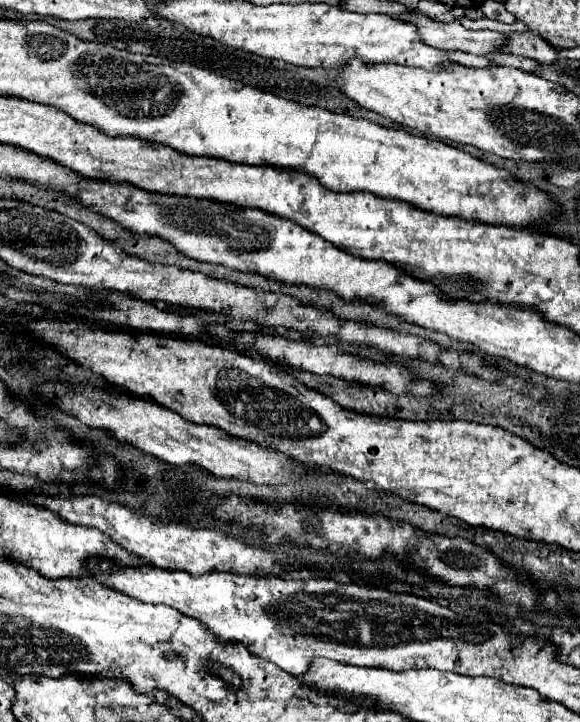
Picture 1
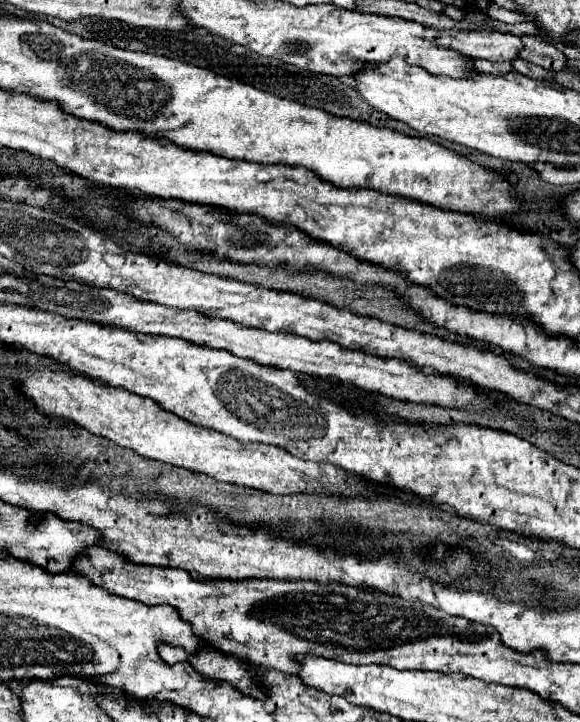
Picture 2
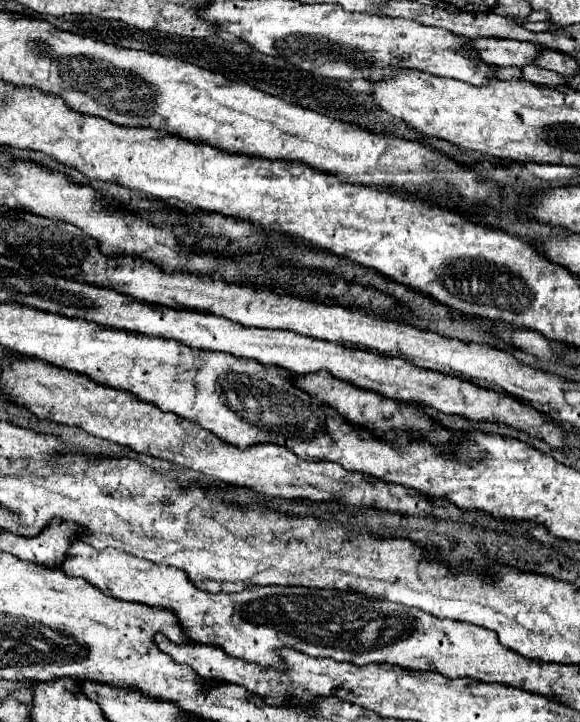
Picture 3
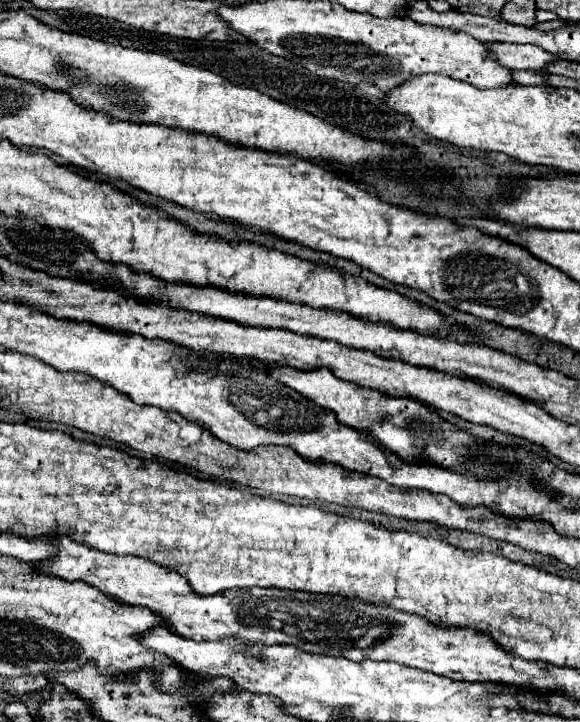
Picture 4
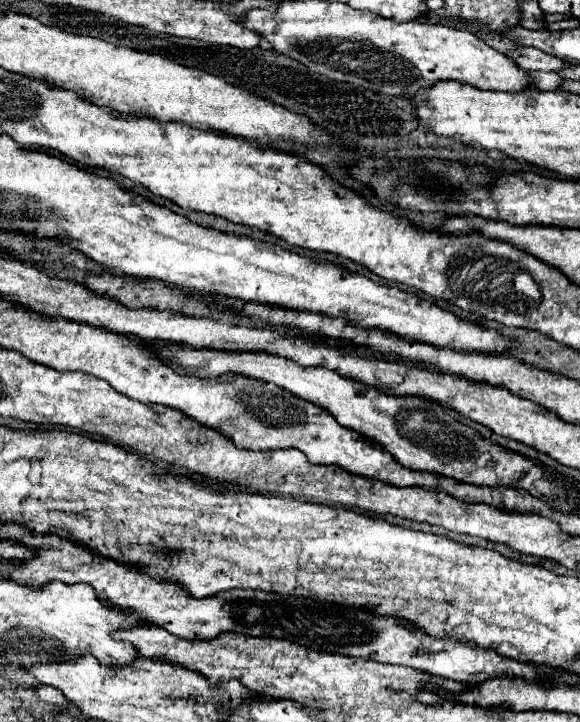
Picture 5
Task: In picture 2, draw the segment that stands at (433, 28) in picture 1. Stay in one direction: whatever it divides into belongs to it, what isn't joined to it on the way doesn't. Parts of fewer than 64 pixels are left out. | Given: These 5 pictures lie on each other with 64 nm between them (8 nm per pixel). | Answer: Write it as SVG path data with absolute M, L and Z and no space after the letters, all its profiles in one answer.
M438 30L438 36L434 38L436 46L452 48L464 56L470 58L486 58L492 62L508 62L518 58L518 50L522 48L522 42L518 36L502 34L496 30Z

